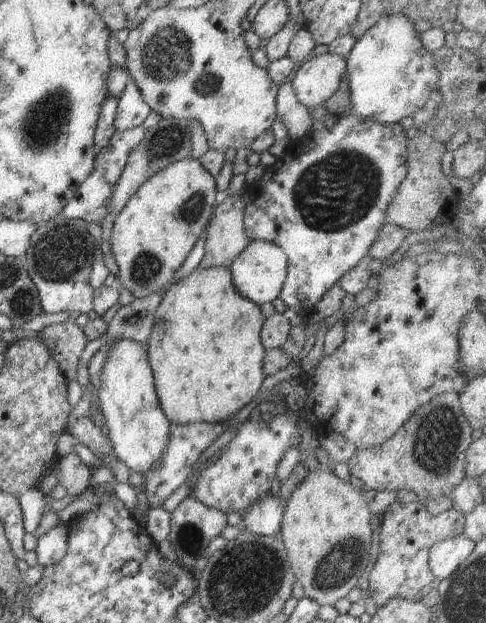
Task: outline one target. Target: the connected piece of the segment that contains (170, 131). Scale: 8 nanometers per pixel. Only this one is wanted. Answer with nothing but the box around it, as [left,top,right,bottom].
[101,118,192,241]

